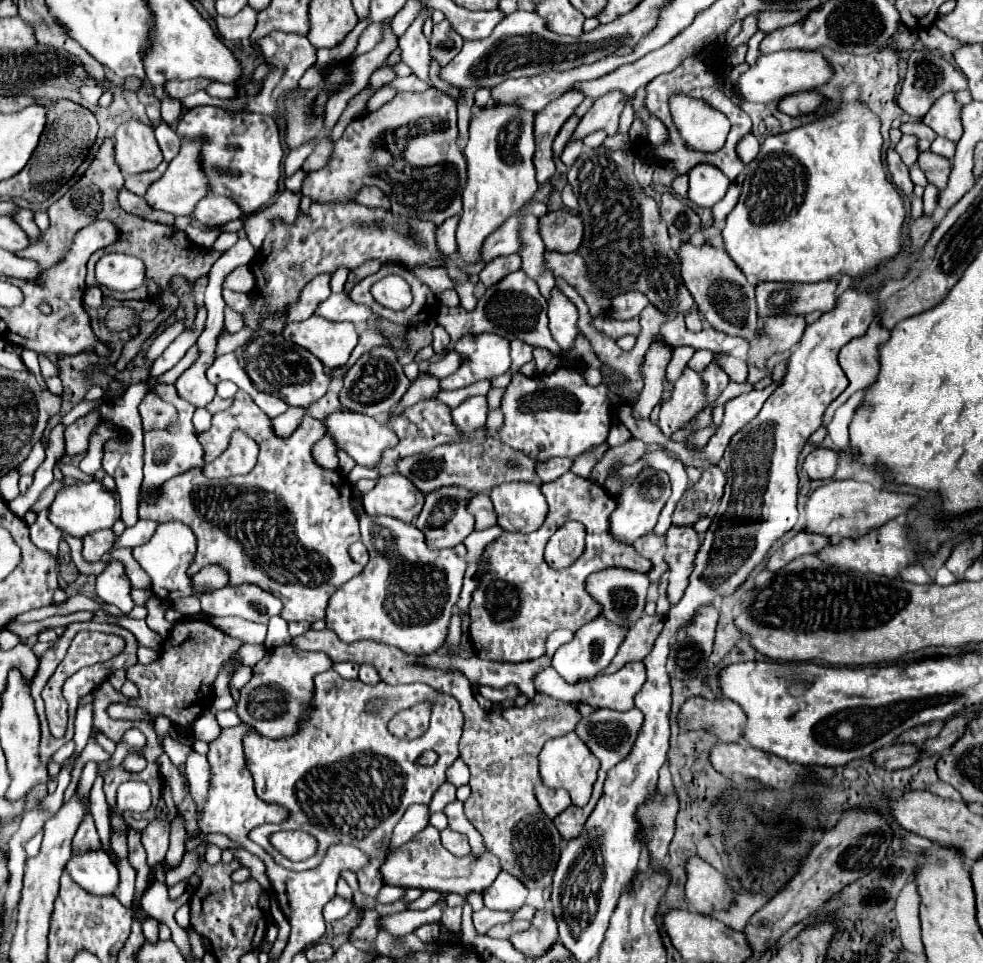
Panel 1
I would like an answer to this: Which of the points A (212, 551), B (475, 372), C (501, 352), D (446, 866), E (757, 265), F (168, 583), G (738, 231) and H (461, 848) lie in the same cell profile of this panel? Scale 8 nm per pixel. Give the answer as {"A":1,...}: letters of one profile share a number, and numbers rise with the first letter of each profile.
{"A":1,"B":2,"C":2,"D":3,"E":4,"F":5,"G":4,"H":6}

